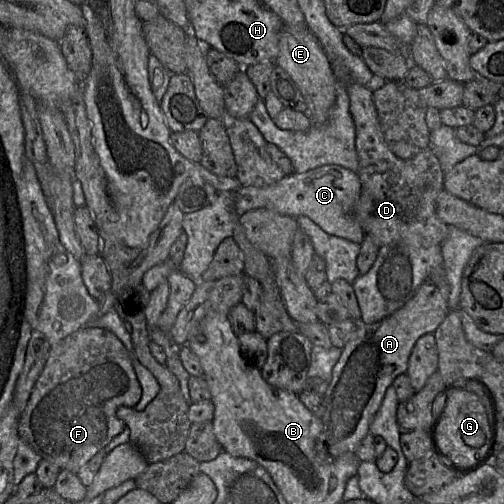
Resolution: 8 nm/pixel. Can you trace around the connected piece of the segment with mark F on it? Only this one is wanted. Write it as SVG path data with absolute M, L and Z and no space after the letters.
M83 327L50 347L45 366L31 391L25 409L19 415L19 438L25 441L42 459L53 462L61 470L68 470L74 474L78 474L80 469L92 457L94 457L101 449L103 449L115 436L123 432L126 425L118 417L118 411L122 407L134 408L141 398L141 393L142 388L137 379L130 355L119 338L114 333L105 328Z

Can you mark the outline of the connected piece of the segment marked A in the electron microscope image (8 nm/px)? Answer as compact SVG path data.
M443 268L443 277L431 276L430 278L425 280L418 287L415 294L401 308L396 310L391 315L375 323L358 324L358 327L355 330L354 334L349 339L349 341L345 344L345 346L342 348L341 355L332 369L332 376L331 376L331 380L328 383L328 388L326 390L326 393L323 395L323 414L320 418L322 422L322 431L315 444L316 452L321 460L332 461L344 453L347 453L347 452L355 453L355 450L358 444L360 443L360 441L368 434L370 423L381 405L386 389L390 385L392 385L394 379L397 376L399 376L400 374L406 373L408 368L409 356L411 354L411 351L416 341L426 333L434 333L434 331L438 328L438 326L446 318L447 314L450 312L450 308L448 305L448 298L449 298L449 286L447 282L444 280L444 268Z

